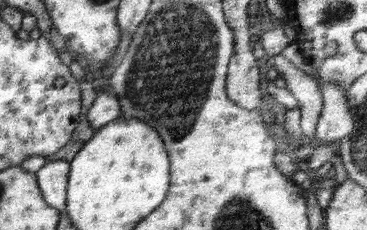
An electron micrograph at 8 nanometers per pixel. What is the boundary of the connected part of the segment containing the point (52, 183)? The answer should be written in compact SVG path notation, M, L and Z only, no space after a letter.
M65 160L46 161L45 165L36 171L44 200L62 212L67 208L69 175L71 175L71 162Z

